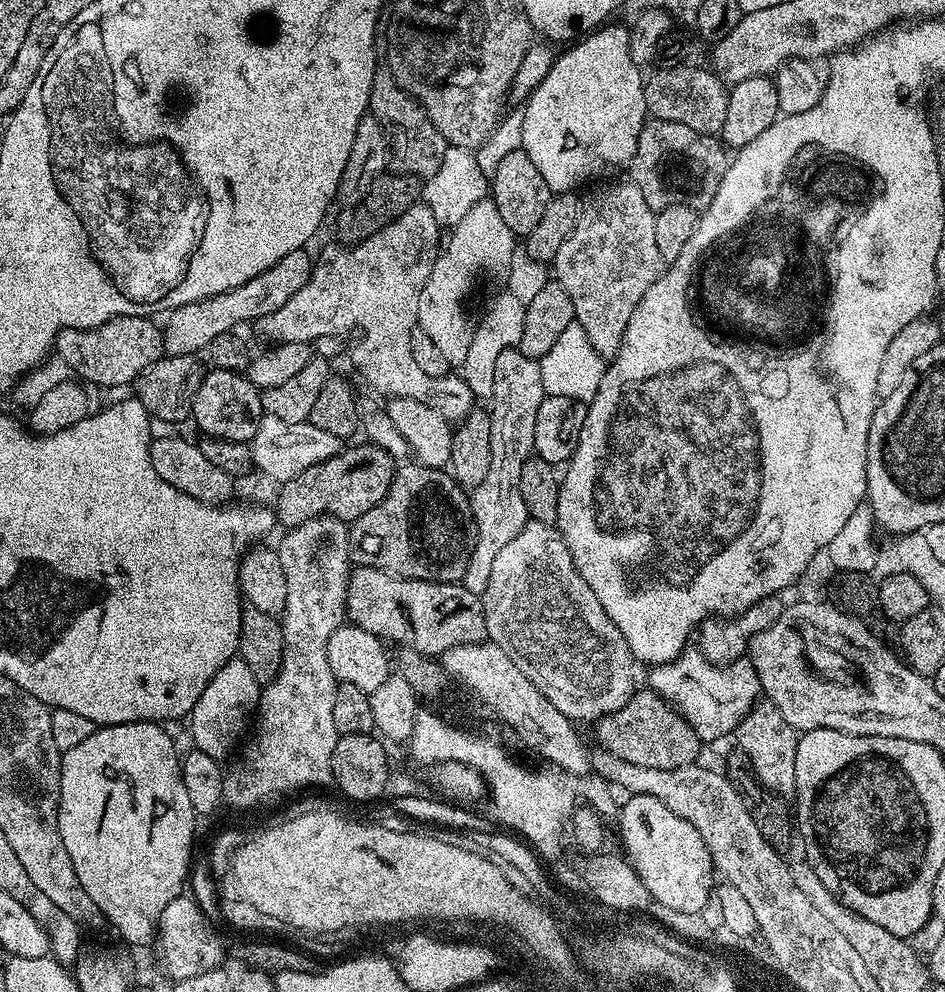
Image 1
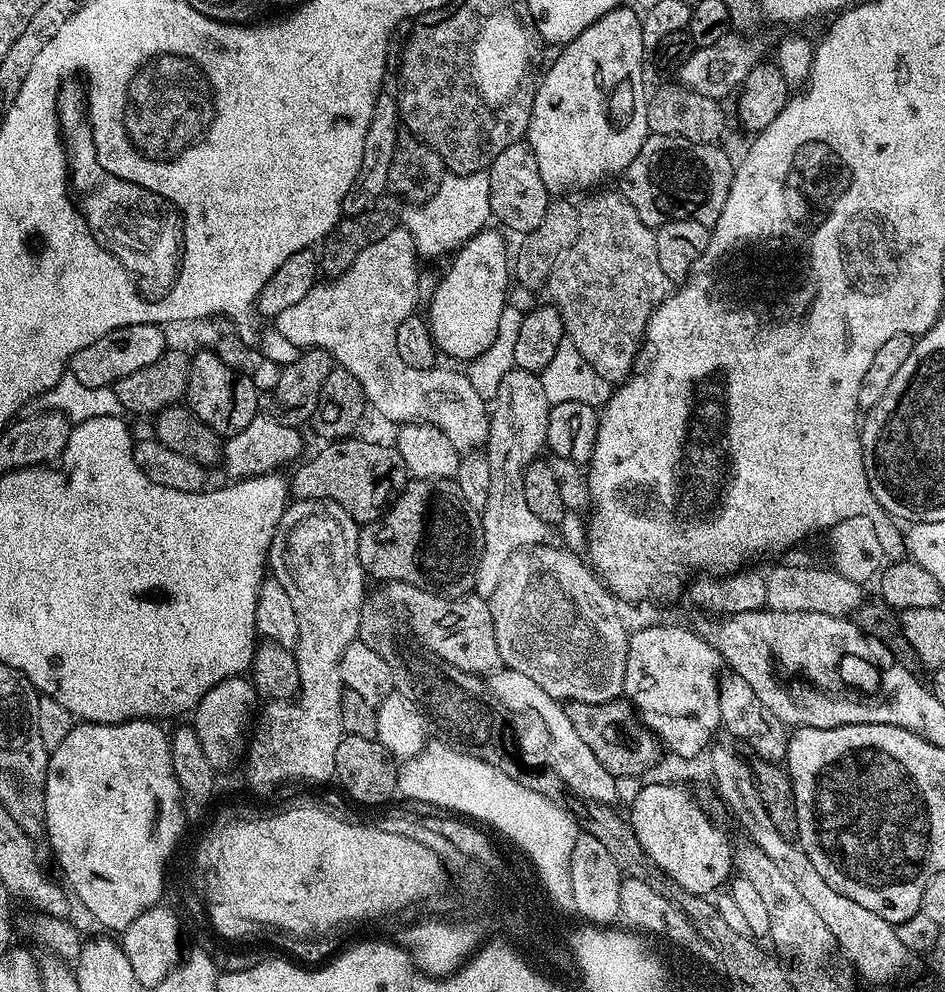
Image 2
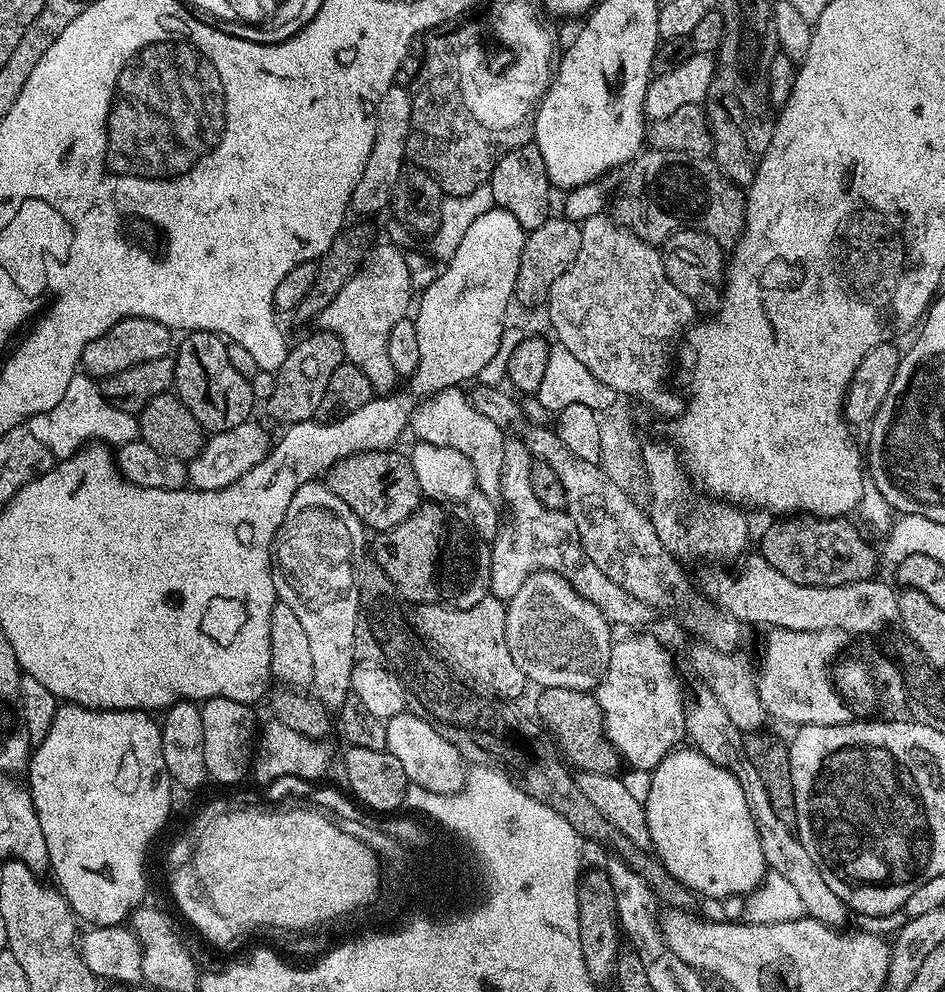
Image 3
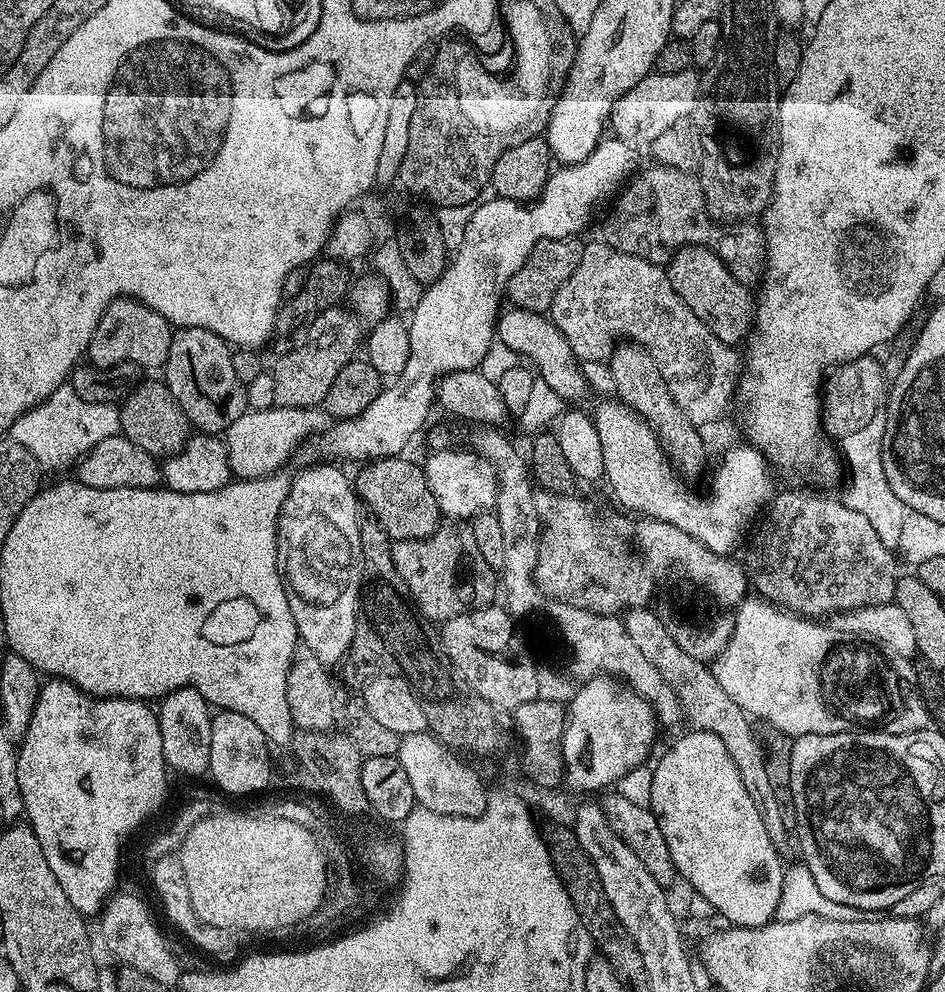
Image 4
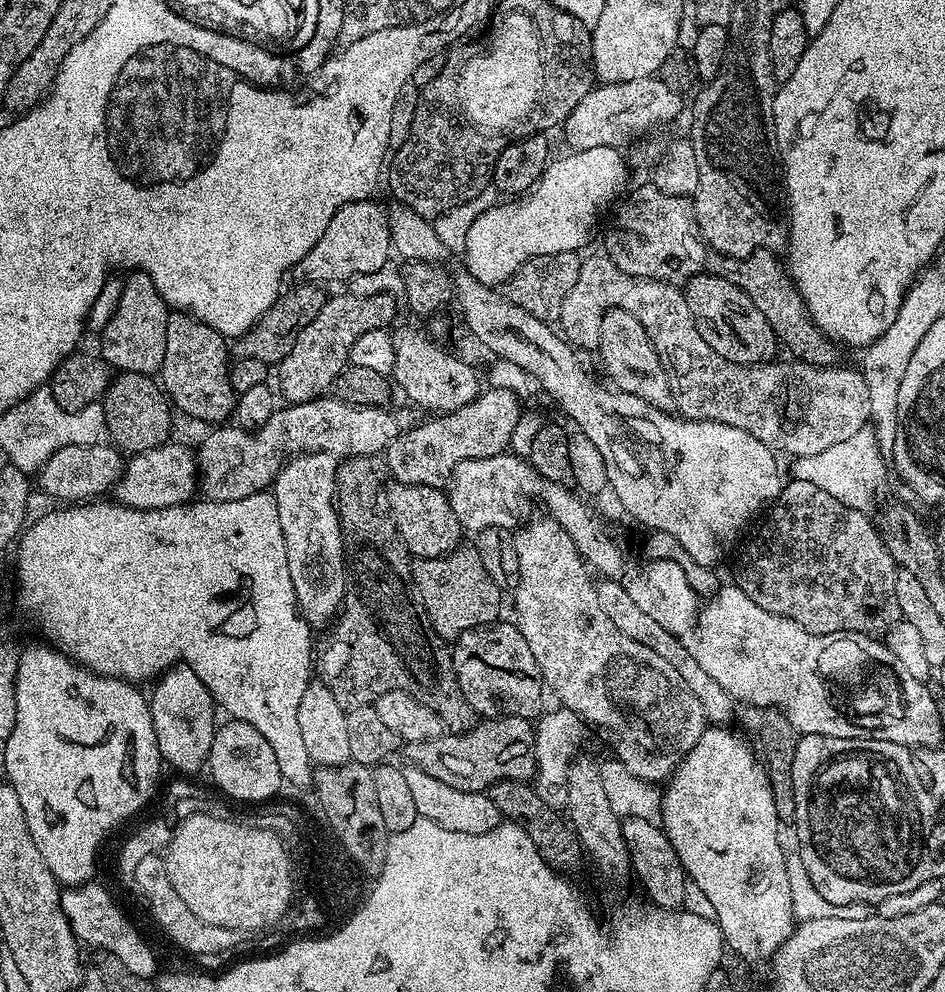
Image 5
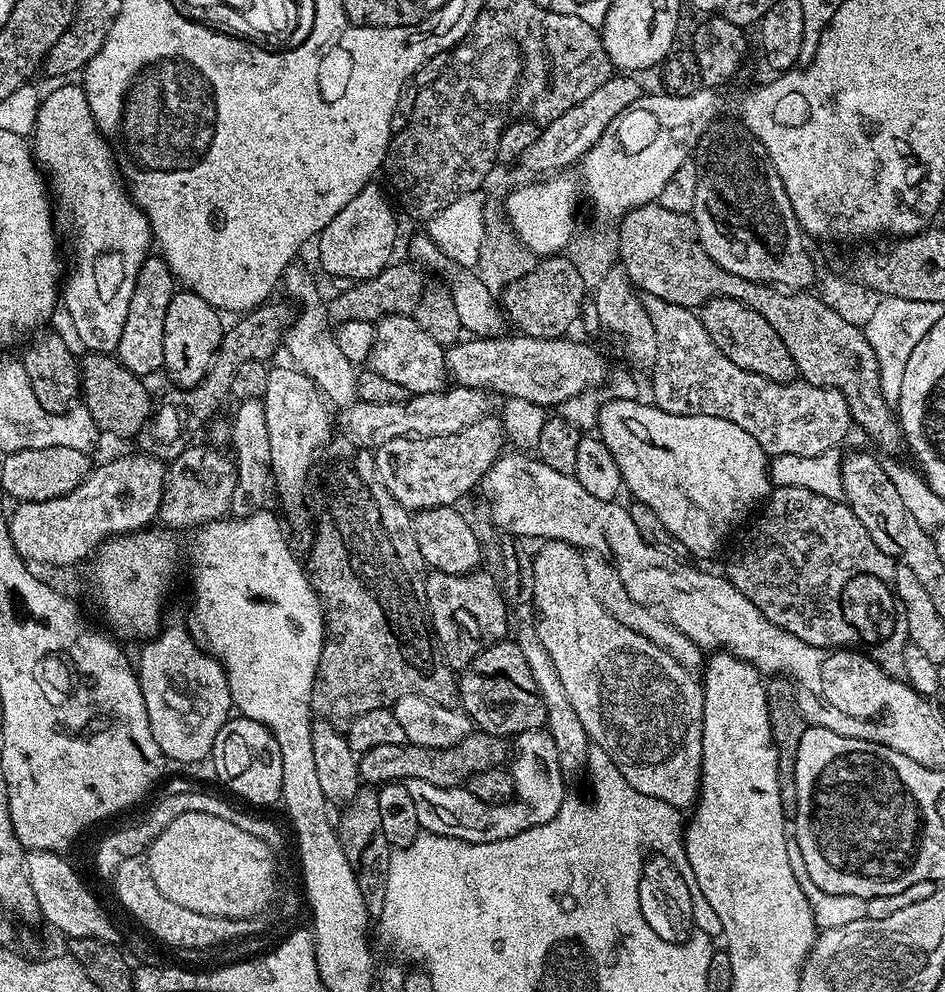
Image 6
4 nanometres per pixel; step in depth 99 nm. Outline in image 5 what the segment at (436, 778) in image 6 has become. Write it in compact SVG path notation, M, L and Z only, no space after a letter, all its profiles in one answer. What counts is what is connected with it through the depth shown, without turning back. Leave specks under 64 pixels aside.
M517 716L484 718L465 732L442 734L438 738L403 745L409 765L426 770L430 778L446 782L454 790L487 793L494 782L531 781L536 774L536 729L533 721Z

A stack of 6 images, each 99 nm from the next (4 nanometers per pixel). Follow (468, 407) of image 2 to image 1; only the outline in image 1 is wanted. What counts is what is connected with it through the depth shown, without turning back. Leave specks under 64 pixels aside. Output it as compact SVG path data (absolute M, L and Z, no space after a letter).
M416 202L405 207L399 218L389 220L382 230L365 235L362 243L345 247L345 252L336 252L321 264L319 261L309 281L284 306L259 319L261 334L270 340L268 342L276 344L315 342L319 336L344 336L353 366L374 391L381 392L376 394L384 398L414 398L438 410L449 422L463 420L474 407L472 391L466 386L463 375L425 374L418 362L414 362L414 354L410 354L410 334L418 326L418 298L422 298L422 286L426 286L426 278L430 278L430 270L434 270L434 262L442 251L440 232L441 224L425 204Z

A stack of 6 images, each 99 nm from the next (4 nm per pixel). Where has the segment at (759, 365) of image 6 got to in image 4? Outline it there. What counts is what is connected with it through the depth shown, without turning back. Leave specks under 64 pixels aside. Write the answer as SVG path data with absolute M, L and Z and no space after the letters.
M690 244L679 248L666 265L668 281L674 286L678 298L722 343L740 346L747 341L754 323L754 300L749 289L739 284L730 270L711 248Z

